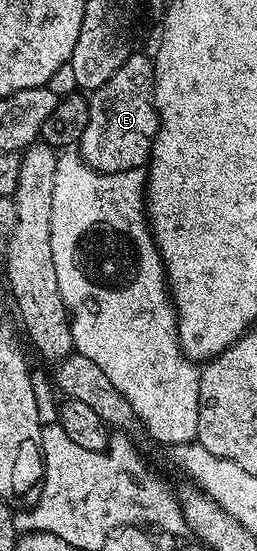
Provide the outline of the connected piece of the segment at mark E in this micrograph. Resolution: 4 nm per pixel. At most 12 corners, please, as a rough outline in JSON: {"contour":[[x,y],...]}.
{"contour":[[131,51],[89,93],[77,142],[97,172],[142,168],[158,132],[154,61]]}

